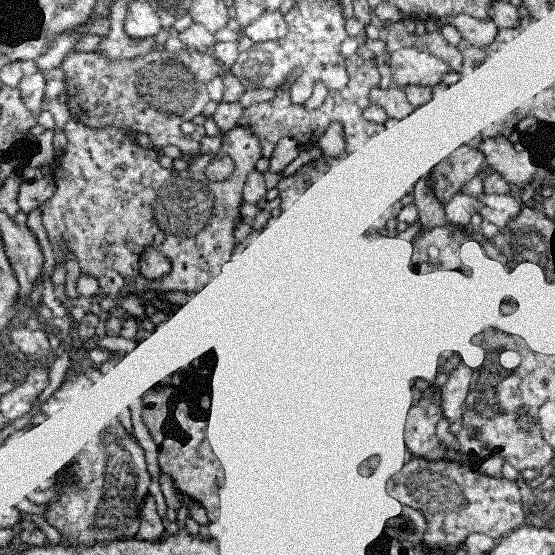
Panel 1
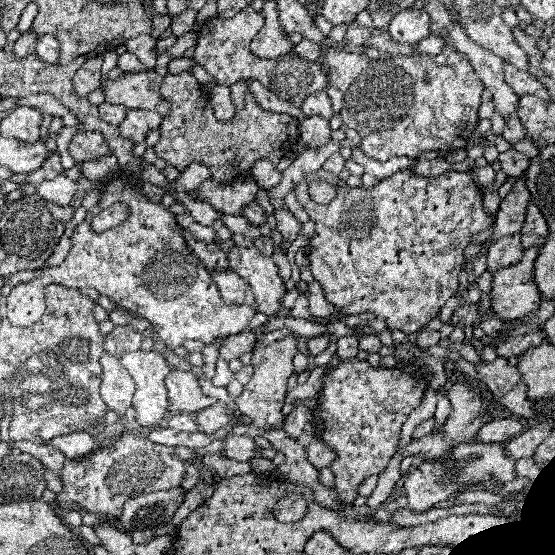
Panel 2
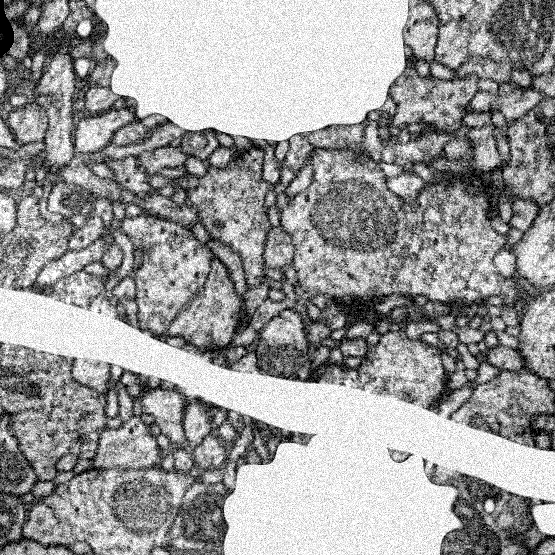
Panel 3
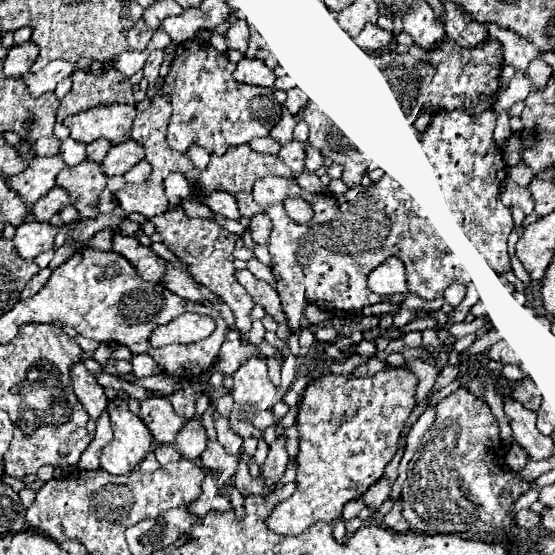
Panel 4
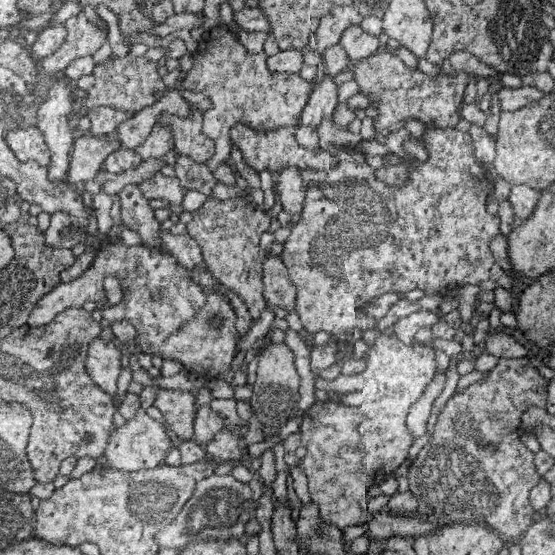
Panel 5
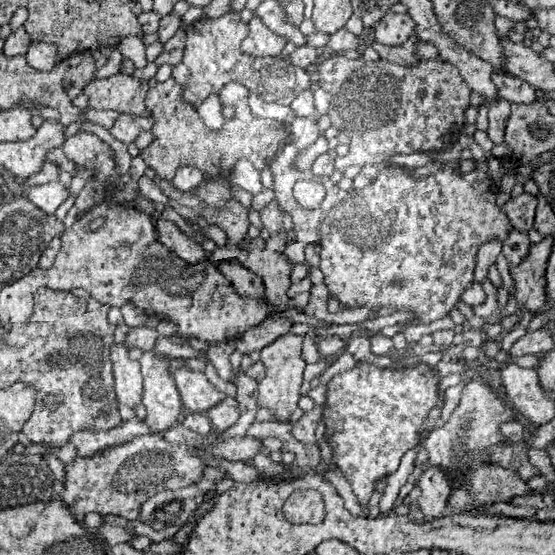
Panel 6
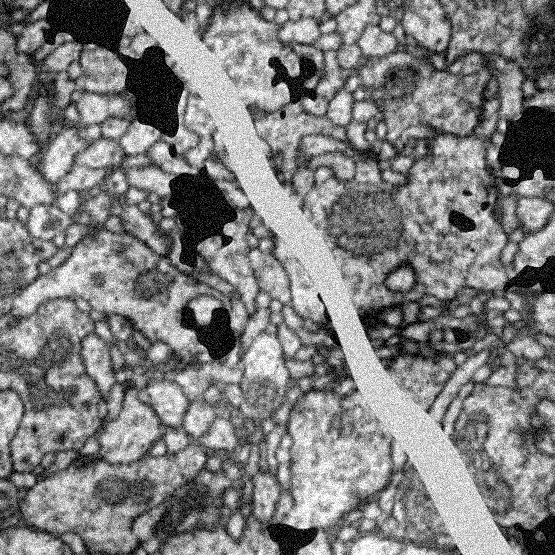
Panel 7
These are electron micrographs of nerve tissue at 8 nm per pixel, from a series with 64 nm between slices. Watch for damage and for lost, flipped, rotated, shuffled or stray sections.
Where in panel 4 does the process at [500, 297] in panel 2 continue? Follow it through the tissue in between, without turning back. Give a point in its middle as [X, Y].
[539, 243]

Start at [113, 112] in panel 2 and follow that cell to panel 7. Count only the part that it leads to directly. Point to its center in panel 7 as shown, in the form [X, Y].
[114, 128]

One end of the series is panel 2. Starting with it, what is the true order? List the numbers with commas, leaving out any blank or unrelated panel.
2, 6, 1, 4, 7, 5, 3

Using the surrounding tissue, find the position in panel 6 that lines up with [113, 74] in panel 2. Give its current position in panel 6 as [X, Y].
[101, 77]

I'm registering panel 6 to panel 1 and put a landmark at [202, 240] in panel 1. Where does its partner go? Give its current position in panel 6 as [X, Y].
[349, 257]

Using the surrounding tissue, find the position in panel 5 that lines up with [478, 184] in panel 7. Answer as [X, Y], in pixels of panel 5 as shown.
[469, 173]

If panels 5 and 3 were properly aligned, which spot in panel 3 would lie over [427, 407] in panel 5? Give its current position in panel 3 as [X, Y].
[434, 405]

